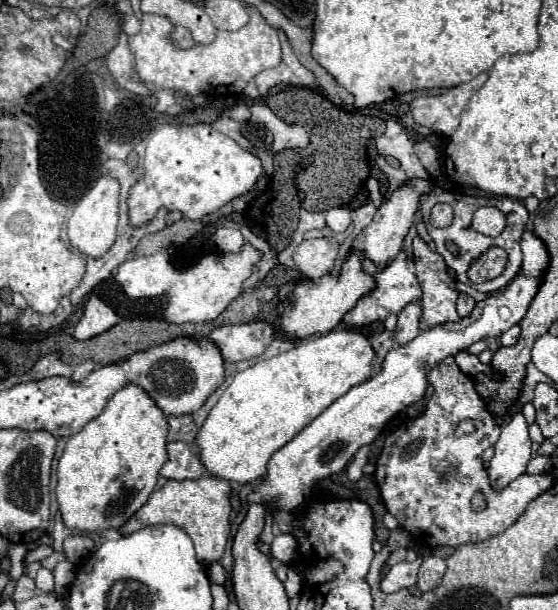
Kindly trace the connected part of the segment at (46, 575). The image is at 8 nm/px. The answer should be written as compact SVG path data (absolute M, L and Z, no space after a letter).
M41 567L35 577L35 585L37 585L37 589L41 589L45 593L53 593L53 573L49 569Z

